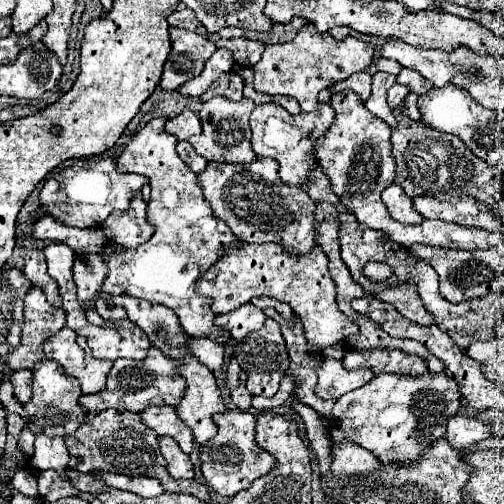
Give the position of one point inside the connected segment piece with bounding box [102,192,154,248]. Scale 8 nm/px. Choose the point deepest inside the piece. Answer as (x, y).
(130, 228)

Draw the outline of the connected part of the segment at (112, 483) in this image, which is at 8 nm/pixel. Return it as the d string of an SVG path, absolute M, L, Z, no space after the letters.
M92 472L96 478L100 478L106 486L126 490L132 494L138 494L142 498L154 498L162 492L160 482L156 478L132 478L132 476L122 476L122 474L112 474L112 472Z

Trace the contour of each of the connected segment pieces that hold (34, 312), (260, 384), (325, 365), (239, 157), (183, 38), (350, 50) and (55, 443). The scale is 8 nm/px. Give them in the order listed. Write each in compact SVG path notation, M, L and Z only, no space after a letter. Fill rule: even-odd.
M32 286L24 298L24 326L22 326L22 342L18 350L12 350L8 356L8 364L12 370L30 368L36 360L44 358L42 344L46 338L54 336L66 324L66 314L62 308L52 308L44 292L38 286Z
M268 318L266 324L260 330L251 332L238 341L234 346L234 358L240 364L240 368L248 374L248 378L246 378L248 392L272 398L278 392L280 380L282 380L282 376L286 374L286 368L288 368L288 352L286 352L284 338L282 338L278 322Z
M324 358L316 368L316 374L318 374L316 394L328 400L338 400L342 394L356 390L374 378L374 374L368 368L346 370L342 362L334 358Z
M216 96L216 98L208 100L202 106L202 110L198 112L198 118L202 122L202 134L192 136L188 142L206 160L230 162L230 164L252 162L256 158L256 154L250 146L250 126L248 126L248 118L250 118L252 108L254 108L254 102L246 100L246 98L242 98L238 102L232 102L224 96Z
M170 28L172 52L164 64L164 72L160 78L162 90L176 90L184 82L198 76L204 68L204 62L216 52L216 46L194 32Z
M312 24L300 28L294 40L284 44L266 44L262 60L254 66L254 90L272 94L272 96L290 96L296 98L304 112L318 108L318 92L340 80L346 80L354 72L362 72L370 66L374 48L356 36L348 36L338 42L330 34L318 32Z
M36 436L36 454L32 456L32 466L36 466L36 470L56 470L62 478L66 478L66 470L68 470L68 450L64 446L64 438L56 436Z

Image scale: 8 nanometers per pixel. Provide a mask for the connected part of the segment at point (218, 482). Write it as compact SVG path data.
M226 410L222 414L214 416L214 422L218 426L218 434L208 440L206 444L200 444L200 470L206 480L206 484L220 496L234 496L240 490L246 490L256 478L268 474L276 460L254 442L256 432L256 416L252 412L242 410Z

